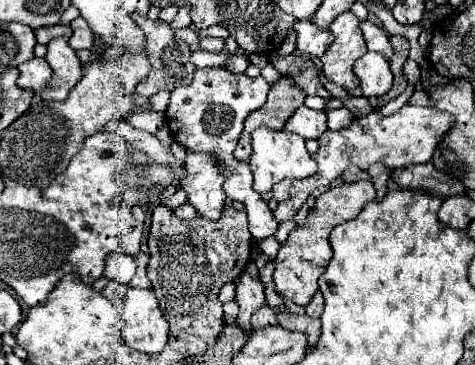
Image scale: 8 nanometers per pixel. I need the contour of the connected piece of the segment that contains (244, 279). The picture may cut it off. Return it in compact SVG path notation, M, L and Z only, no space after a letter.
M247 272L237 280L237 300L235 300L239 304L237 324L247 336L251 336L251 332L253 332L253 326L249 322L251 314L265 304L263 290L265 290L265 286L261 284L261 280L251 278Z

